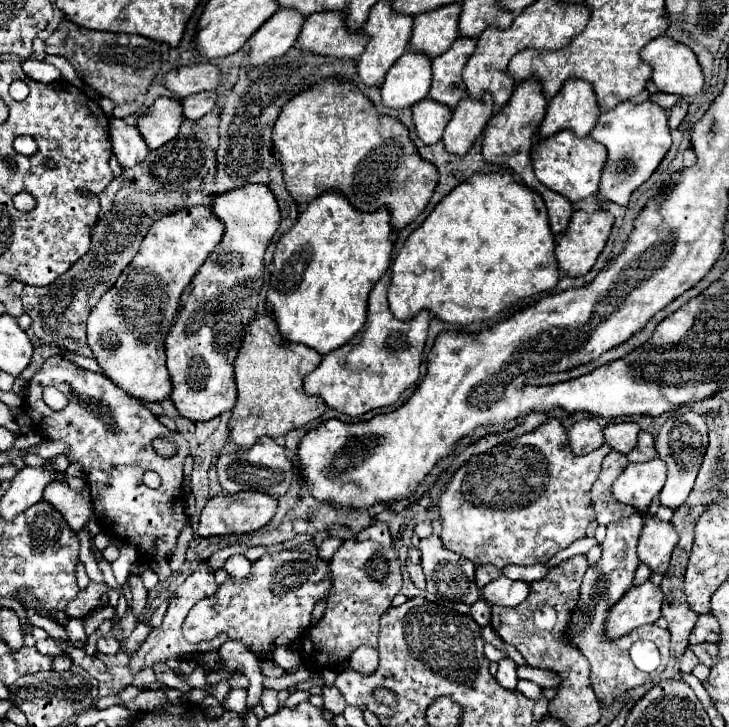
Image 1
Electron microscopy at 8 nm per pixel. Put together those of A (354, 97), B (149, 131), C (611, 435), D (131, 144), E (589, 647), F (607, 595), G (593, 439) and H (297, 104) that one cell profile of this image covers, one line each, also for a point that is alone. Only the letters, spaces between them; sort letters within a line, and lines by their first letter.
A H
B
C
D
E F
G

